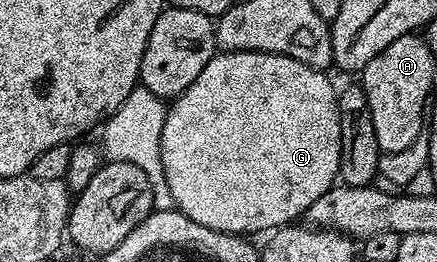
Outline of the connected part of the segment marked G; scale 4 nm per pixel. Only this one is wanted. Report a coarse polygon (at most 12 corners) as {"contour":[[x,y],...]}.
{"contour":[[222,52],[168,104],[172,203],[291,225],[340,174],[337,85]]}

